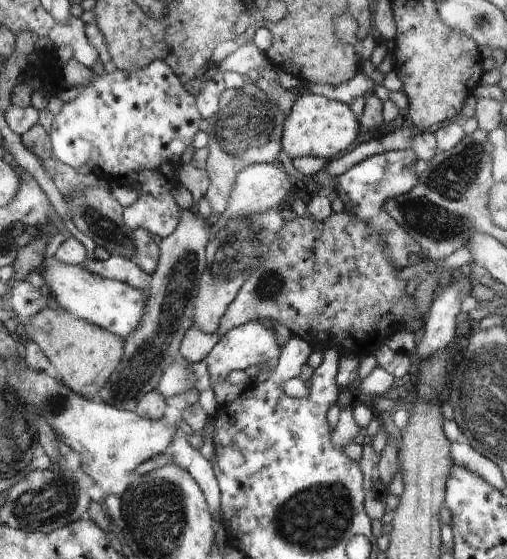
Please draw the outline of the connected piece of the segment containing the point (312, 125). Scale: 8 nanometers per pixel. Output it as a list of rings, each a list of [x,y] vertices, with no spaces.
[[[302,91],[292,106],[291,113],[285,118],[282,131],[282,150],[295,159],[296,157],[315,156],[331,159],[351,147],[359,135],[359,125],[355,114],[348,105],[311,92]]]

